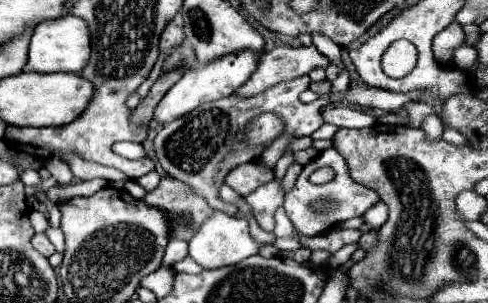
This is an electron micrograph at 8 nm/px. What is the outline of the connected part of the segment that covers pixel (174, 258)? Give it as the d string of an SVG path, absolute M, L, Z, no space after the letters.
M172 238L166 246L166 256L164 256L162 268L172 268L176 262L184 260L186 256L188 256L188 242Z

